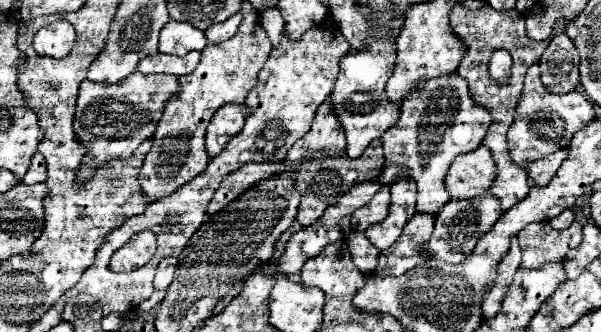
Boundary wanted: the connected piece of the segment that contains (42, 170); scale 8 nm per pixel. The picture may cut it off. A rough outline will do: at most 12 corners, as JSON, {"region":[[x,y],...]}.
{"region":[[35,153],[23,183],[47,181],[47,165],[41,153]]}

